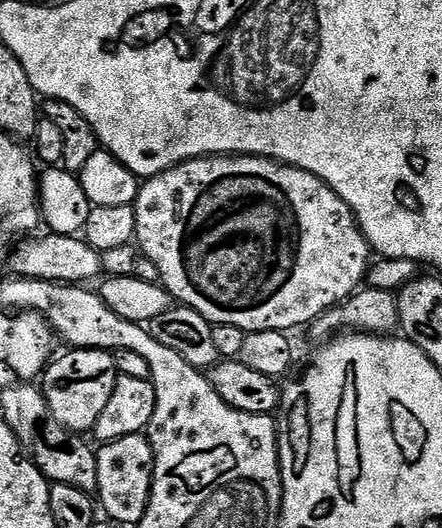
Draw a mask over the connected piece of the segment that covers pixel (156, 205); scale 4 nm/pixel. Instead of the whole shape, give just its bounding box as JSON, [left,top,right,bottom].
[133,157,371,333]

